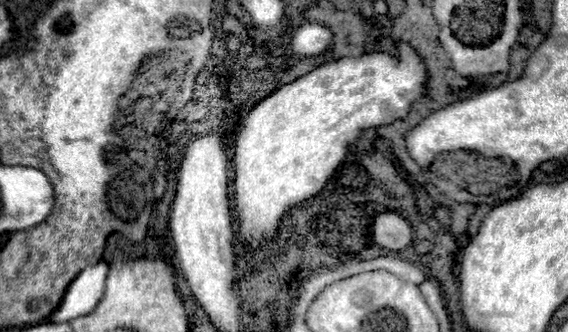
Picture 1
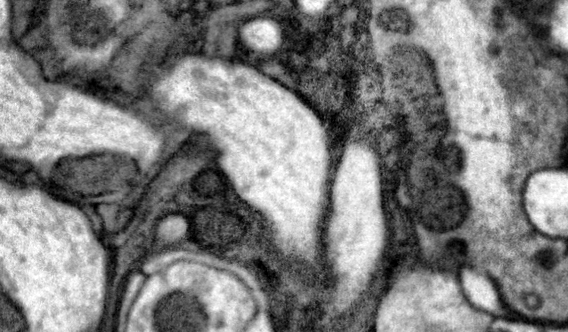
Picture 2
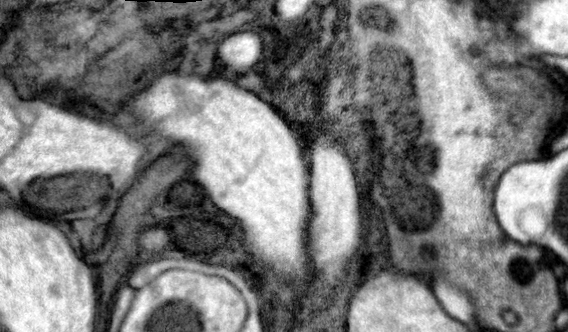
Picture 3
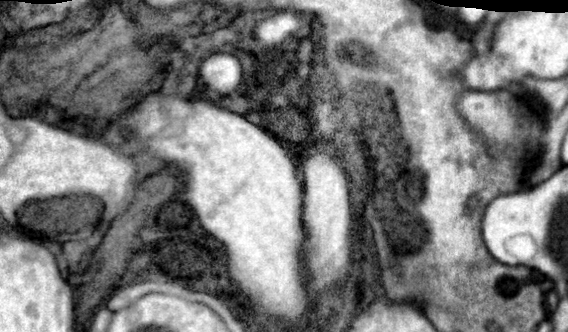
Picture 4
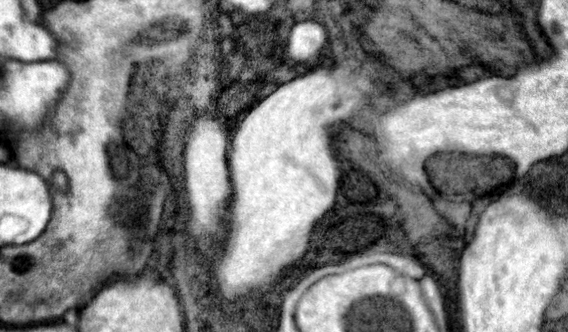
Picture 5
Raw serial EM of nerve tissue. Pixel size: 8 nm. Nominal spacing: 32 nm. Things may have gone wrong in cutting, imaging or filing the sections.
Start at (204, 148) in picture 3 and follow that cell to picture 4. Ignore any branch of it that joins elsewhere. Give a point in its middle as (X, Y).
(243, 187)

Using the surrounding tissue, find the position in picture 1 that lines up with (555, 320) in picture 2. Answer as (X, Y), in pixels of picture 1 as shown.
(8, 324)

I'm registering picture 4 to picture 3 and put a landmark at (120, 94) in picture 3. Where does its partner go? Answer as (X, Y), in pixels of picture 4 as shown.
(108, 113)

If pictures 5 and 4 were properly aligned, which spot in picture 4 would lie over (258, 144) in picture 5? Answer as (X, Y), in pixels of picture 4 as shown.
(268, 172)

